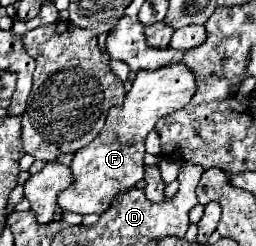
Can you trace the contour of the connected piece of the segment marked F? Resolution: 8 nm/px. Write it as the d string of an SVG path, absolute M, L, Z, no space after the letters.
M183 64L157 68L153 72L147 72L147 70L137 72L137 78L133 80L131 90L125 94L123 104L111 108L111 112L107 114L103 132L99 132L99 136L95 136L95 140L87 144L87 148L81 148L79 152L75 152L75 156L63 154L57 158L57 162L65 166L71 164L69 168L73 174L71 188L59 192L57 206L77 214L105 212L113 196L129 190L143 178L145 136L153 130L159 118L189 104L193 94L195 94L195 78L189 72L189 68Z

